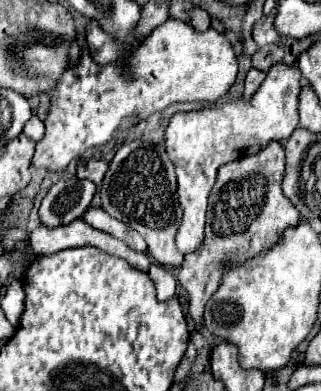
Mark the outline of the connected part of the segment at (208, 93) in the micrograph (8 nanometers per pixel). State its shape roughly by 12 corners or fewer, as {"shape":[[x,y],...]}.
{"shape":[[166,20],[48,92],[34,168],[64,172],[174,102],[236,80],[230,40]]}

